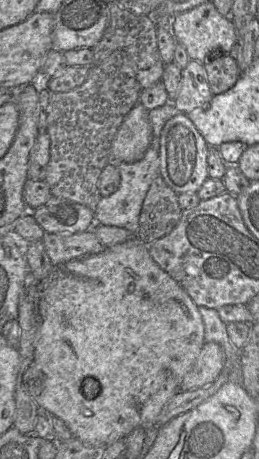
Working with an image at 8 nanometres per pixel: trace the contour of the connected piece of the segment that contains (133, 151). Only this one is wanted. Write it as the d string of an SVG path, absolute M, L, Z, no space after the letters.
M137 103L125 116L110 148L111 163L134 163L141 160L152 141L149 111Z

